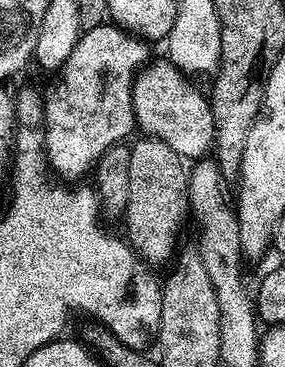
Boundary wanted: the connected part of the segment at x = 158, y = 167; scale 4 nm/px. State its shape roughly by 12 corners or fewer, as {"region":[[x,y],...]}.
{"region":[[168,143],[130,145],[128,240],[169,262],[190,203],[187,162]]}

